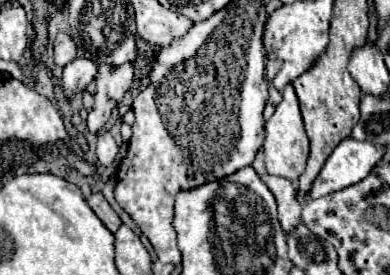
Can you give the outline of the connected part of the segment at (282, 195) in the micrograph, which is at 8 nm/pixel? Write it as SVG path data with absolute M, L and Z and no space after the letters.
M259 150L253 168L257 170L257 174L261 176L261 180L267 184L267 188L273 192L277 206L279 206L279 222L283 226L285 232L291 232L291 228L295 228L295 224L301 222L301 208L303 204L297 198L297 186L287 180L287 178L279 178L279 176L269 176L265 174L265 164L263 164L263 150Z

